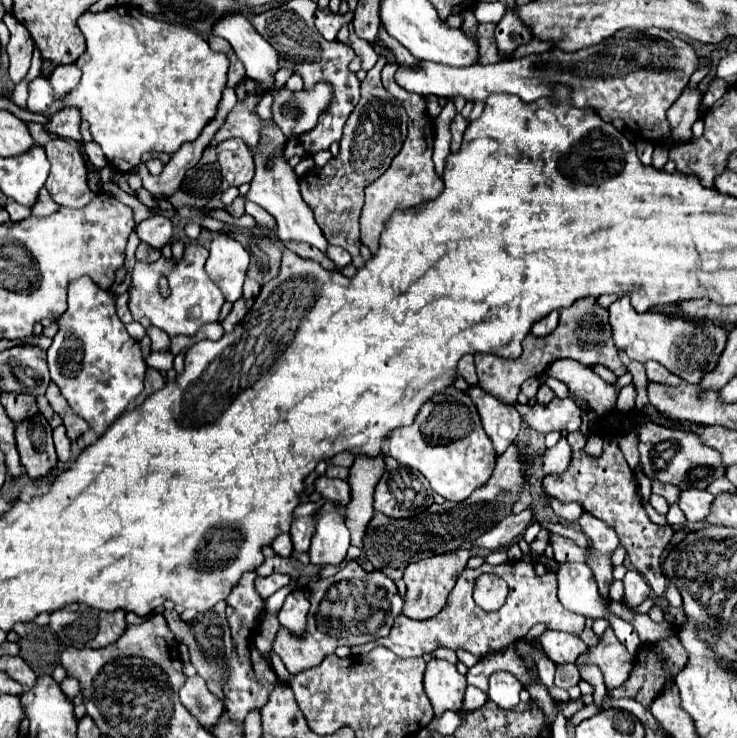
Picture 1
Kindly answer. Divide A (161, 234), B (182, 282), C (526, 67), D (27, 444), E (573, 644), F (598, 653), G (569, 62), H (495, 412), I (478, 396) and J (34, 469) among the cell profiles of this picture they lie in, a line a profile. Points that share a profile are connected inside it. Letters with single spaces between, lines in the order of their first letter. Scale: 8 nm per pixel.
A
B
C G
D J
E
F
H I

